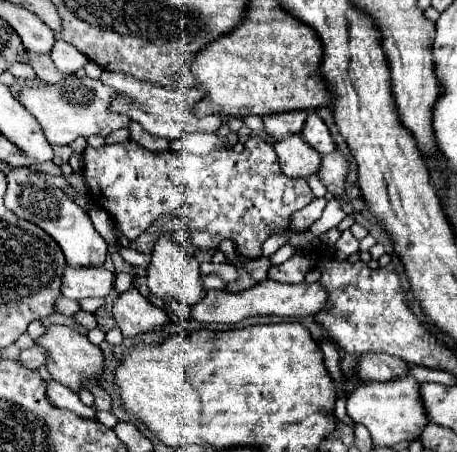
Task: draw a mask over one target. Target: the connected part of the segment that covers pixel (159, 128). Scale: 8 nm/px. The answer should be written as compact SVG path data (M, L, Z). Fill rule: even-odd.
M102 71L100 81L104 85L108 85L110 89L114 89L110 109L114 113L122 113L122 115L128 115L130 119L138 121L152 135L160 135L166 139L180 139L180 137L196 133L196 131L214 133L222 125L220 115L210 115L210 117L202 117L202 119L192 115L194 103L202 97L202 91L198 91L196 87L168 89L168 87L158 87L158 85L146 85L146 83L134 81L132 77L126 77L124 73L110 73L110 71Z

